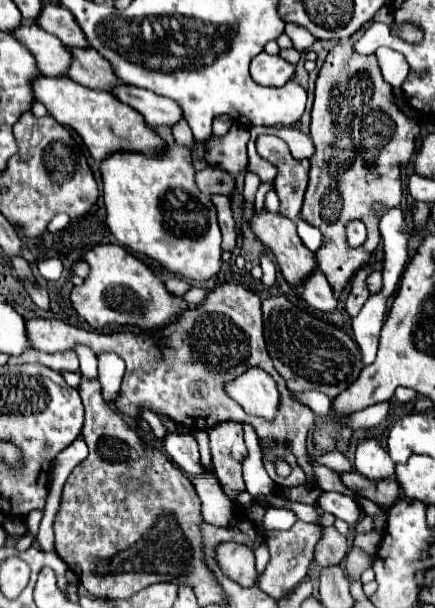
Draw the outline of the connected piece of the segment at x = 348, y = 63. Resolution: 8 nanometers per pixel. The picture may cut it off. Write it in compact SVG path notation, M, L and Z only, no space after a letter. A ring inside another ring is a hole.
M363 26L353 38L347 42L335 44L327 60L319 72L317 86L315 86L315 104L311 112L311 138L315 144L315 156L311 160L311 180L305 192L303 208L301 208L301 218L319 228L323 234L323 244L321 250L317 252L317 264L319 270L327 276L327 282L331 284L335 296L339 296L345 288L345 284L351 280L351 276L369 264L369 258L373 250L379 244L379 228L377 228L377 218L371 212L373 202L385 202L387 206L397 206L401 202L401 164L407 164L409 158L415 152L417 138L419 138L419 124L409 120L391 100L393 88L383 80L381 68L377 64L377 58L371 56L361 56L353 52L353 42L367 30ZM351 220L361 220L367 226L367 240L359 248L351 248L345 242L345 226Z

